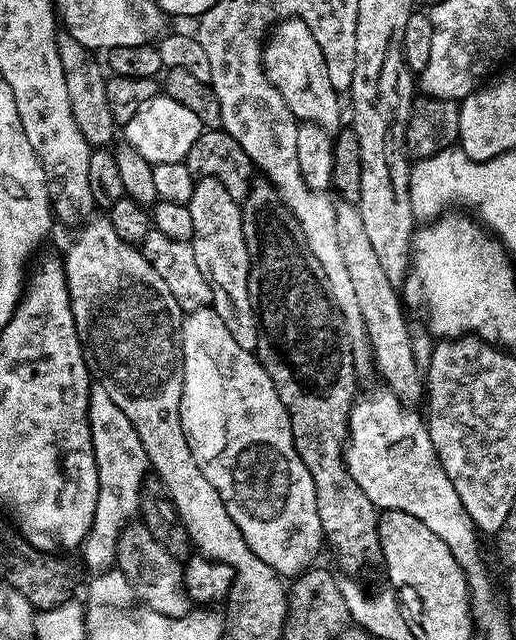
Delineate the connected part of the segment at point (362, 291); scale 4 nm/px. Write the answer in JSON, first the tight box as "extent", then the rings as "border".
{"extent":[337,204,423,407],"border":[[[338,204],[337,222],[339,251],[343,251],[347,272],[351,274],[351,283],[355,283],[355,299],[365,320],[367,345],[373,348],[377,369],[385,376],[384,384],[401,400],[402,405],[417,407],[423,401],[423,369],[415,359],[413,333],[405,319],[404,313],[407,311],[398,288],[391,283],[391,279],[387,279],[387,274],[379,263],[379,258],[371,247],[371,238],[363,227],[363,215],[359,215],[356,204]]]}

